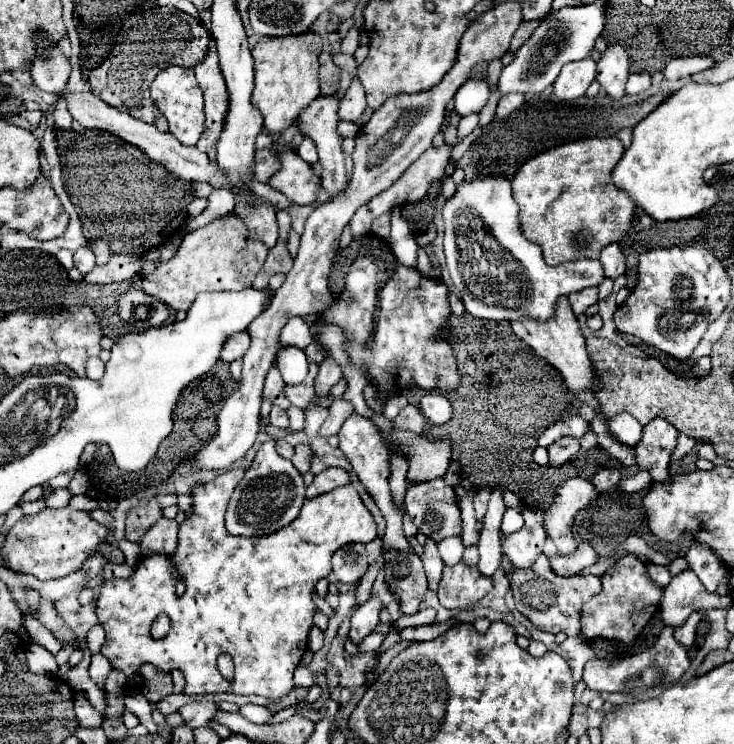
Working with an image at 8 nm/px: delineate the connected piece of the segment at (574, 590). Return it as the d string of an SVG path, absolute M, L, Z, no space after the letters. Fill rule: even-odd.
M542 553L534 565L526 567L526 569L516 569L510 567L506 571L506 577L510 579L510 585L514 589L518 589L518 597L516 601L516 609L528 617L532 621L532 625L540 631L548 631L548 633L566 633L568 637L576 637L580 631L580 609L584 605L584 601L588 601L592 595L600 593L602 589L602 581L600 577L594 575L576 575L576 577L558 577L552 567L550 567L550 559Z

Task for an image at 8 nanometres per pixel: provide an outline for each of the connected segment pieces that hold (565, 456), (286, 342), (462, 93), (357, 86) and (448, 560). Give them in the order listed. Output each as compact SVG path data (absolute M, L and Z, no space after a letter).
M562 437L558 439L554 445L548 447L548 455L550 455L550 465L558 467L564 465L566 461L570 461L572 455L576 455L580 449L580 441L576 437Z
M302 317L290 319L280 333L280 347L298 347L304 349L312 343L310 329Z
M468 79L454 95L454 111L460 117L478 113L486 105L488 97L490 97L490 89L484 79Z
M354 77L346 95L340 99L338 115L342 121L358 121L358 117L364 113L364 109L366 109L364 89L362 89L362 83L358 81L358 77Z
M448 537L448 539L440 541L440 543L438 543L438 553L440 553L440 559L444 561L446 567L460 563L462 553L464 553L462 539L460 539L460 537Z

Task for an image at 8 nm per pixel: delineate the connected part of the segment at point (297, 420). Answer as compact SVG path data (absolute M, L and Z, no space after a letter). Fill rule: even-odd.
M290 407L288 411L288 417L290 417L290 427L294 429L294 431L302 431L304 429L304 411L302 409L298 409L298 407Z

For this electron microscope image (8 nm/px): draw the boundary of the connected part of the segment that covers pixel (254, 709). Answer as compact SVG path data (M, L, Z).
M244 705L244 707L240 709L240 713L242 713L242 717L246 717L246 719L252 721L252 723L268 723L268 719L272 717L268 709L258 707L258 705Z

